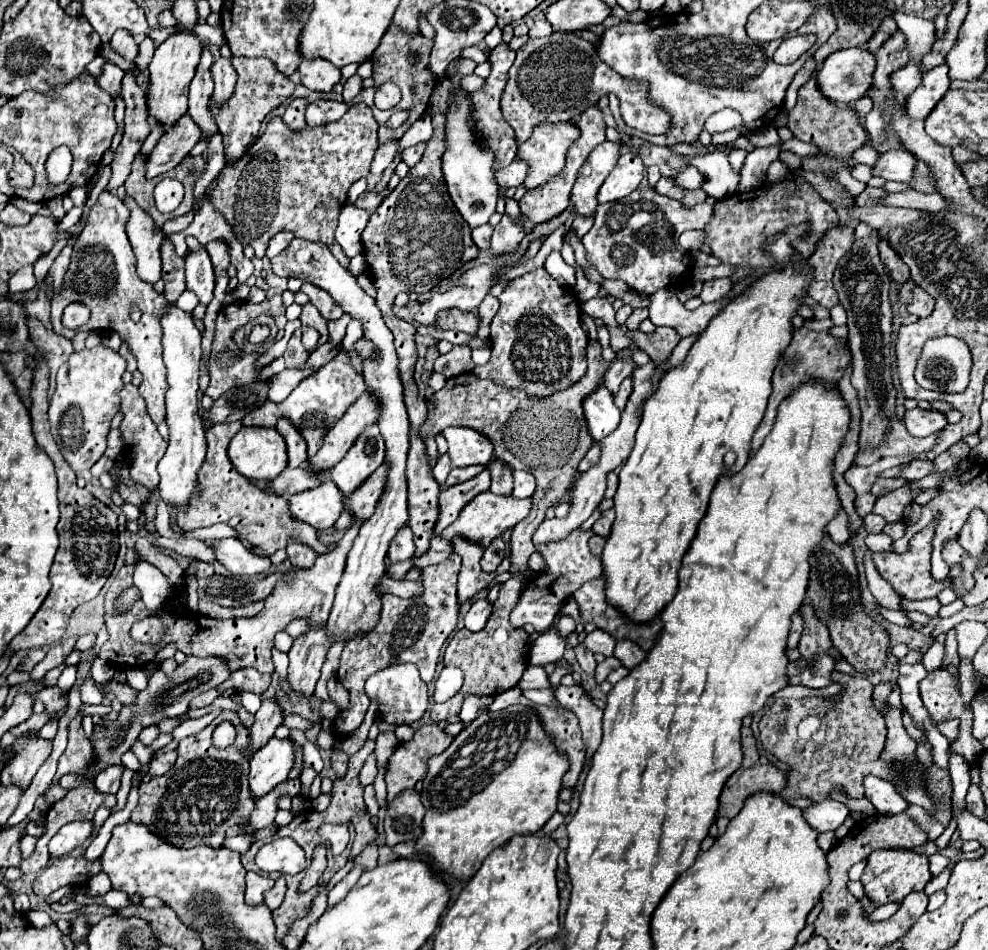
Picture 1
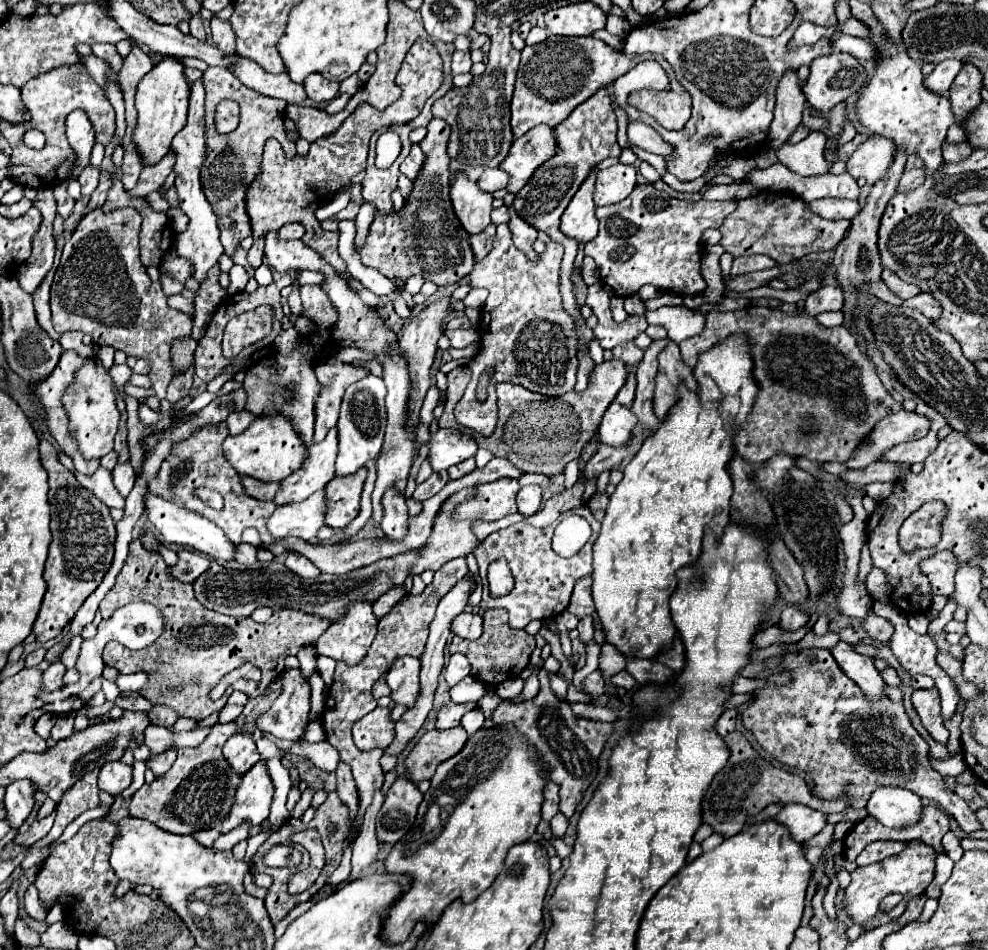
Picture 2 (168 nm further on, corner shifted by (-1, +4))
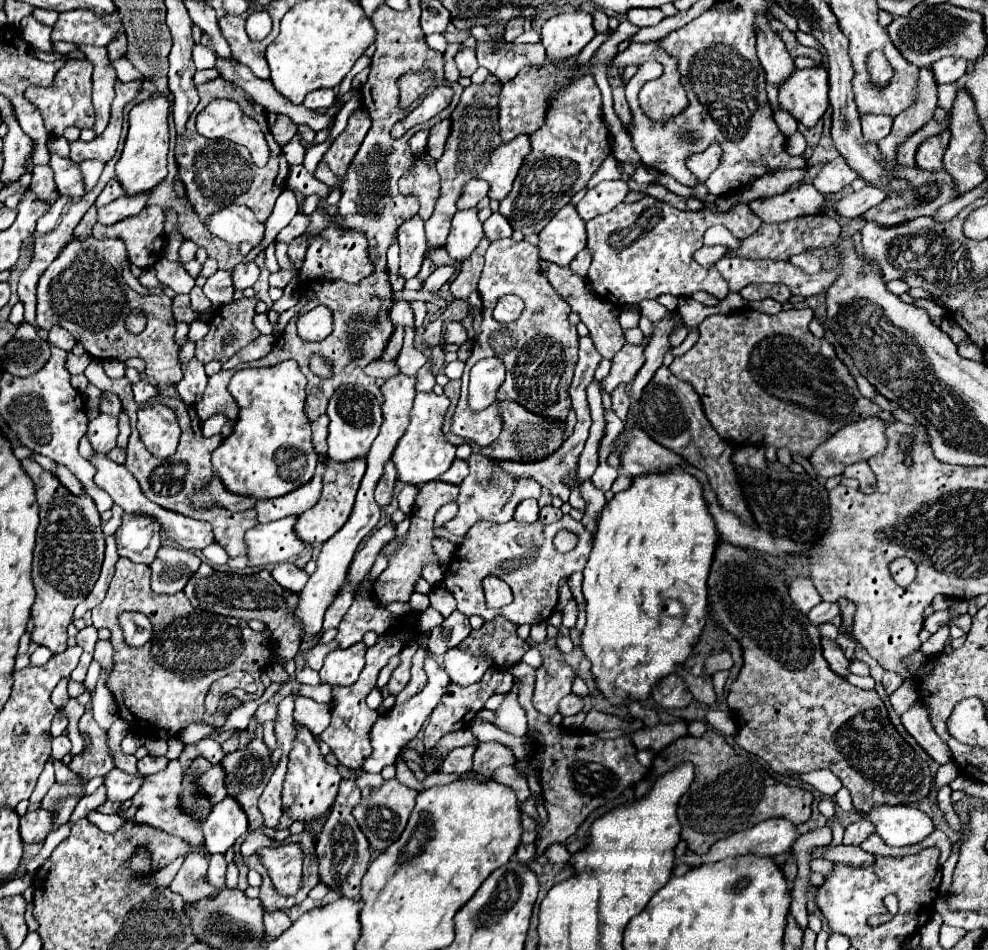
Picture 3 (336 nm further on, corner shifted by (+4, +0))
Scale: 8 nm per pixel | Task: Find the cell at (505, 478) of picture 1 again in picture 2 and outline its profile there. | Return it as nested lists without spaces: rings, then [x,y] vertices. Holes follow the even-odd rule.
[[[502,477],[496,483],[486,483],[484,487],[476,487],[476,497],[462,503],[456,509],[456,515],[462,519],[482,519],[496,521],[504,515],[516,511],[516,491],[520,489],[516,479]]]

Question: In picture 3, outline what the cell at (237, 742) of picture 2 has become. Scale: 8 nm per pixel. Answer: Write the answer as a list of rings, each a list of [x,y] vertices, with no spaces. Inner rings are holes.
[[[213,765],[205,775],[199,777],[197,781],[199,791],[207,795],[207,799],[215,805],[225,799],[225,783],[223,783],[223,769],[219,765]]]

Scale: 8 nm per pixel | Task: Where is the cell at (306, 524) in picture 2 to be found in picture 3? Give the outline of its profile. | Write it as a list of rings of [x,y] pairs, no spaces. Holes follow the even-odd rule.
[[[287,517],[275,523],[255,525],[245,533],[247,545],[247,559],[249,567],[257,565],[271,565],[271,563],[285,563],[293,557],[299,557],[305,549],[305,543],[299,543],[295,535],[295,519]]]

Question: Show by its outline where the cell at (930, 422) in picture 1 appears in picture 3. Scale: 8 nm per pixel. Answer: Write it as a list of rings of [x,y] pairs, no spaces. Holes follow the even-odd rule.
[[[869,417],[869,419],[861,419],[857,423],[845,425],[841,427],[837,433],[831,435],[831,439],[827,439],[825,443],[821,443],[809,457],[809,463],[813,465],[815,473],[823,479],[835,477],[835,475],[843,475],[843,469],[851,463],[857,463],[861,459],[871,459],[873,455],[877,455],[879,451],[883,451],[883,447],[887,445],[885,437],[883,437],[883,421],[877,417]]]

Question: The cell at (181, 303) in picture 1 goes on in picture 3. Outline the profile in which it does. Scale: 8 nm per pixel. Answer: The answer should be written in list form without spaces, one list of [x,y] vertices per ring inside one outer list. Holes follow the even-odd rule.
[[[149,267],[142,270],[142,273],[139,276],[138,280],[143,287],[149,290],[150,294],[161,295],[164,293],[163,286],[157,279],[154,268]]]

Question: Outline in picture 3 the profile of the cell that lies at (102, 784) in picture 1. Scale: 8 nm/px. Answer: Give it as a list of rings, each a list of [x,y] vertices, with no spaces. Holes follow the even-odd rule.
[[[111,769],[105,777],[105,787],[107,787],[107,795],[109,795],[109,801],[115,801],[115,803],[123,803],[127,799],[131,799],[139,787],[143,785],[145,777],[141,773],[135,773],[135,775],[129,775],[121,769]]]

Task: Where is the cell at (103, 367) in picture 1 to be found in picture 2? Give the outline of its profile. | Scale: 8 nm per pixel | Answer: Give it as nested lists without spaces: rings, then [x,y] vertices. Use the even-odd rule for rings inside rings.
[[[88,357],[84,365],[76,369],[72,383],[64,391],[62,403],[68,415],[68,429],[70,435],[76,439],[76,445],[84,459],[100,459],[112,451],[120,419],[120,413],[116,409],[116,395],[118,387],[110,377],[110,371],[100,363],[98,357]]]

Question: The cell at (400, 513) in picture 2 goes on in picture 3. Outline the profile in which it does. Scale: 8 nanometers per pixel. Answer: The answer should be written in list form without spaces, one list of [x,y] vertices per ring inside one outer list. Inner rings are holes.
[[[389,461],[385,465],[385,471],[383,471],[383,475],[381,475],[379,483],[377,483],[377,489],[375,489],[375,501],[379,503],[379,507],[389,505],[395,481],[397,481],[397,471],[395,471],[395,465]]]

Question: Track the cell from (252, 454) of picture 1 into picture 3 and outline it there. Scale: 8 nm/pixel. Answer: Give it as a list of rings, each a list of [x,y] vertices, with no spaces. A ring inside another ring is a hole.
[[[295,361],[263,369],[245,367],[233,375],[229,391],[239,405],[239,415],[231,435],[211,455],[213,469],[231,493],[275,499],[313,479],[317,453],[311,445],[311,421],[303,411],[305,385],[307,379]]]

